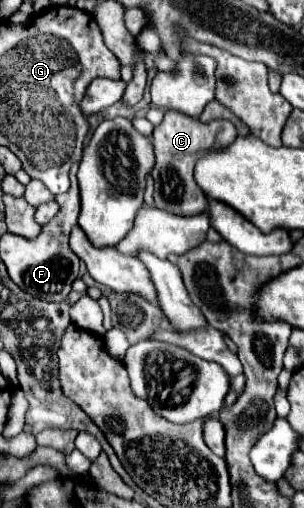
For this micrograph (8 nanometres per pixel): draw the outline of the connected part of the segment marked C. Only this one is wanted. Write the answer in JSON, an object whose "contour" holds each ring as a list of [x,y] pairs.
{"contour":[[[166,111],[164,121],[152,133],[152,141],[156,149],[156,167],[152,171],[152,177],[154,177],[154,189],[156,189],[154,201],[158,209],[164,209],[174,215],[182,215],[182,217],[200,215],[206,211],[208,197],[194,179],[194,167],[202,155],[214,149],[212,145],[216,145],[218,141],[220,125],[222,125],[220,119],[210,123],[200,123],[182,113]]]}

